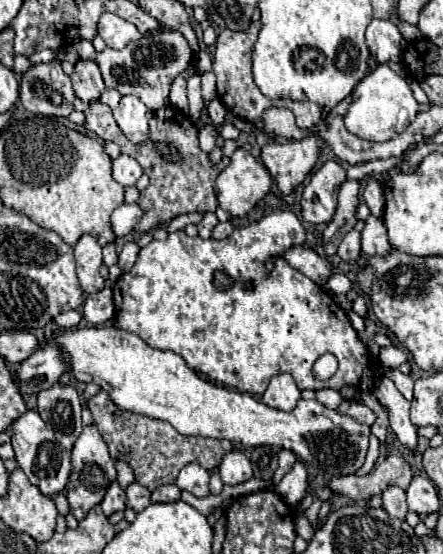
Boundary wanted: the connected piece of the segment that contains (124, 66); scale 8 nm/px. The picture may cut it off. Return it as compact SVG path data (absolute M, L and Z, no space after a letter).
M162 28L156 34L144 34L138 42L130 42L122 50L106 46L102 52L96 52L96 62L106 88L114 88L120 94L134 94L150 110L158 110L166 106L166 96L170 92L172 80L186 68L192 68L194 54L180 32Z

